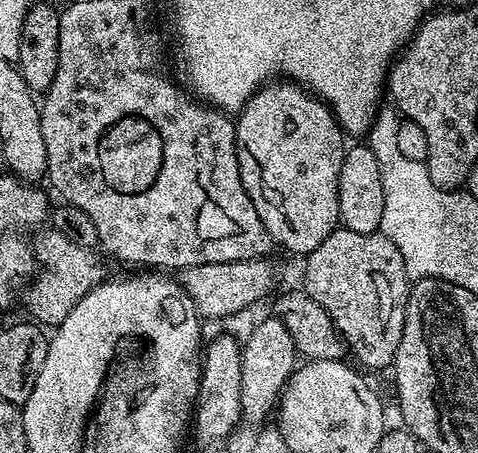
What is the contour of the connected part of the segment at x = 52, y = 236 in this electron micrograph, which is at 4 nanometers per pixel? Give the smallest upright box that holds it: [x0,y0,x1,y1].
[25,227,102,327]

